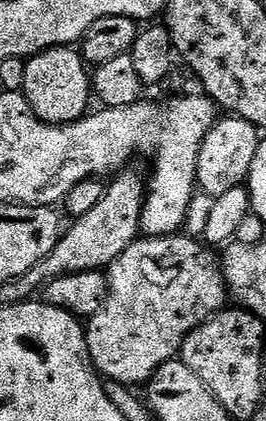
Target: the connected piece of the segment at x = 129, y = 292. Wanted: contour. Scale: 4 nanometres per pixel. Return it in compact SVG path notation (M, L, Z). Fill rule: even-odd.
M184 236L137 239L108 266L108 289L104 293L104 301L97 313L86 321L88 354L92 368L101 378L129 387L143 386L152 378L154 371L162 367L162 363L173 360L179 354L180 345L186 335L190 335L190 331L225 308L230 294L224 284L224 275L217 258L215 261L195 236Z

